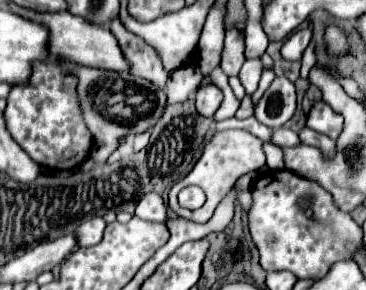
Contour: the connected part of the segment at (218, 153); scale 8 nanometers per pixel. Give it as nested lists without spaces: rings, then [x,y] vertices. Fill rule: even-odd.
[[[224,130],[224,132],[216,132],[210,142],[204,144],[202,148],[202,156],[198,158],[198,162],[194,164],[192,172],[182,178],[178,184],[172,186],[170,194],[168,194],[168,206],[182,218],[188,218],[192,222],[208,222],[218,206],[218,202],[226,196],[226,192],[234,186],[234,182],[238,180],[238,176],[242,174],[248,174],[248,172],[256,172],[262,168],[262,162],[264,162],[264,152],[262,152],[262,140],[252,136],[250,132],[246,130]],[[190,184],[196,184],[204,190],[206,194],[206,204],[198,210],[186,210],[186,208],[180,208],[178,206],[178,200],[176,200],[176,194],[184,188],[184,186],[190,186]]]

